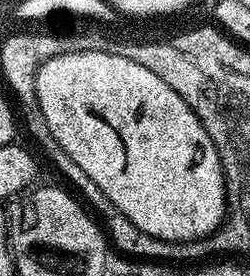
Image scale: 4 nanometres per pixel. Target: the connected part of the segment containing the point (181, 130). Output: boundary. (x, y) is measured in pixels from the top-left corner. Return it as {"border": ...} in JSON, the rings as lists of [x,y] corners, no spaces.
{"border":[[[107,49],[71,50],[67,55],[55,55],[52,59],[45,59],[40,64],[36,74],[36,100],[42,109],[44,123],[48,127],[48,132],[54,137],[54,141],[58,141],[58,145],[62,145],[66,153],[70,153],[70,161],[74,161],[74,165],[78,165],[78,169],[82,169],[82,173],[86,173],[86,177],[90,177],[90,181],[98,185],[102,194],[110,201],[114,201],[118,210],[126,217],[130,217],[132,224],[142,229],[142,233],[150,233],[150,237],[158,237],[162,241],[171,243],[188,243],[191,239],[211,237],[220,228],[221,223],[225,222],[226,204],[229,202],[230,195],[224,184],[224,170],[220,164],[218,149],[210,133],[206,133],[204,128],[205,120],[199,114],[192,112],[190,105],[166,81],[158,77],[158,74],[150,72],[145,66],[138,65],[138,61],[114,55]]]}

